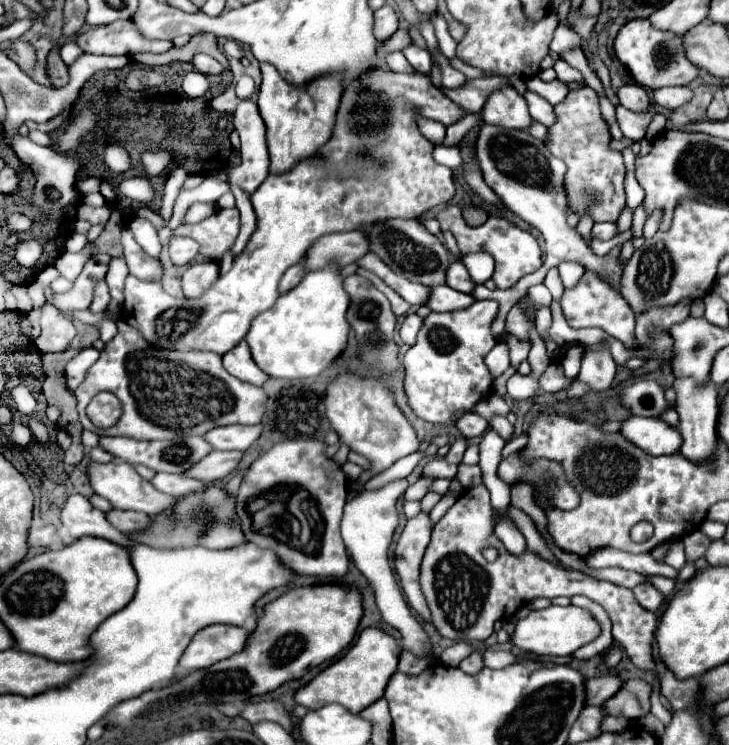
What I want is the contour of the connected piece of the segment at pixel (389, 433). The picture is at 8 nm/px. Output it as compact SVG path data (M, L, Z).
M344 369L328 385L324 405L332 429L340 435L340 441L350 445L352 451L368 457L372 463L372 473L382 473L398 459L418 451L418 437L414 427L396 405L392 391L378 379L362 379Z

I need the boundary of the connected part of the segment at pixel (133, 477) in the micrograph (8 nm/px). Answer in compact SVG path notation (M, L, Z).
M90 461L88 463L88 481L90 481L90 487L94 489L94 493L106 497L114 509L130 509L130 511L142 511L146 515L158 515L176 503L176 497L156 491L148 481L144 481L136 473L134 465L128 465L128 463L94 463L94 461Z

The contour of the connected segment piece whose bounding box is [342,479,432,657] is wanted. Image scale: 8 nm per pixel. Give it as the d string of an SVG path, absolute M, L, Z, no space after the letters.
M396 479L392 483L386 483L380 489L374 489L374 491L364 489L360 493L356 493L344 507L342 539L344 539L346 551L348 551L350 559L354 561L354 565L374 587L376 603L378 603L378 609L380 609L384 621L400 631L402 647L406 651L414 653L416 657L426 657L432 651L432 643L430 643L426 631L422 629L422 625L418 623L418 619L410 613L410 607L406 605L402 593L400 593L400 587L396 583L394 571L390 567L390 557L388 557L388 549L390 549L392 537L394 537L394 531L400 523L396 503L404 495L406 487L408 487L406 479Z

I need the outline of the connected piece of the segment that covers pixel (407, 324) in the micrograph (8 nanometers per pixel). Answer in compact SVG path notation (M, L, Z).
M412 311L410 315L406 315L406 319L404 319L402 327L400 327L402 343L406 343L406 345L414 345L420 327L422 327L422 317L418 317L414 311Z

